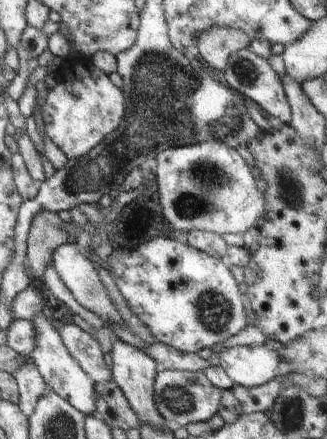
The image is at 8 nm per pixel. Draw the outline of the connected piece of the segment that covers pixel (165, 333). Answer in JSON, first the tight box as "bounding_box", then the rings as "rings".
{"bounding_box":[107,237,253,353],"rings":[[[156,237],[154,239],[150,238],[149,241],[150,242],[145,242],[138,246],[138,248],[133,249],[130,253],[122,252],[122,250],[117,251],[114,247],[113,253],[107,260],[110,265],[107,270],[110,272],[115,284],[126,299],[126,302],[128,302],[132,312],[149,327],[150,332],[152,332],[152,335],[154,335],[157,341],[174,347],[176,350],[183,353],[197,353],[208,347],[217,350],[228,338],[232,338],[234,334],[238,334],[240,330],[252,324],[253,316],[251,315],[250,308],[247,306],[247,295],[240,292],[238,289],[238,283],[236,283],[234,276],[230,273],[230,269],[228,269],[227,260],[220,260],[220,258],[216,256],[210,256],[208,253],[200,251],[194,248],[194,246],[190,246],[177,239]]]}

